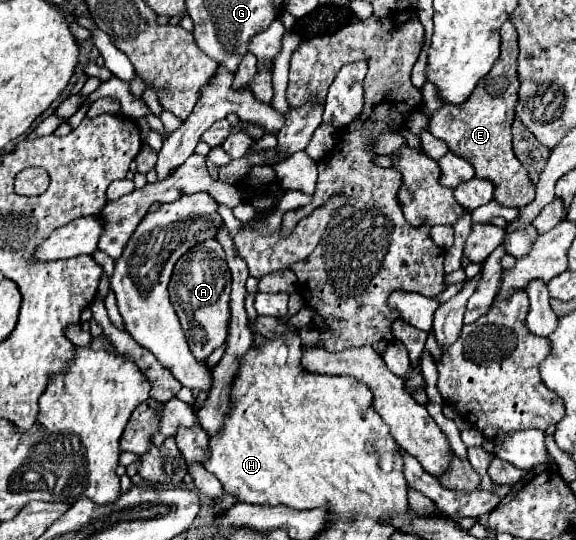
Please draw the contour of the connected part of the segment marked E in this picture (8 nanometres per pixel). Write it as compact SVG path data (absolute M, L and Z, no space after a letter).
M511 21L505 23L501 31L501 55L495 67L479 81L471 99L463 107L439 107L433 111L429 121L429 131L443 139L451 153L467 159L475 167L475 177L495 183L495 201L503 207L523 207L535 199L535 185L531 183L527 171L517 161L511 147L511 123L515 119L515 105L519 101L519 75L515 71L519 47L517 35Z

